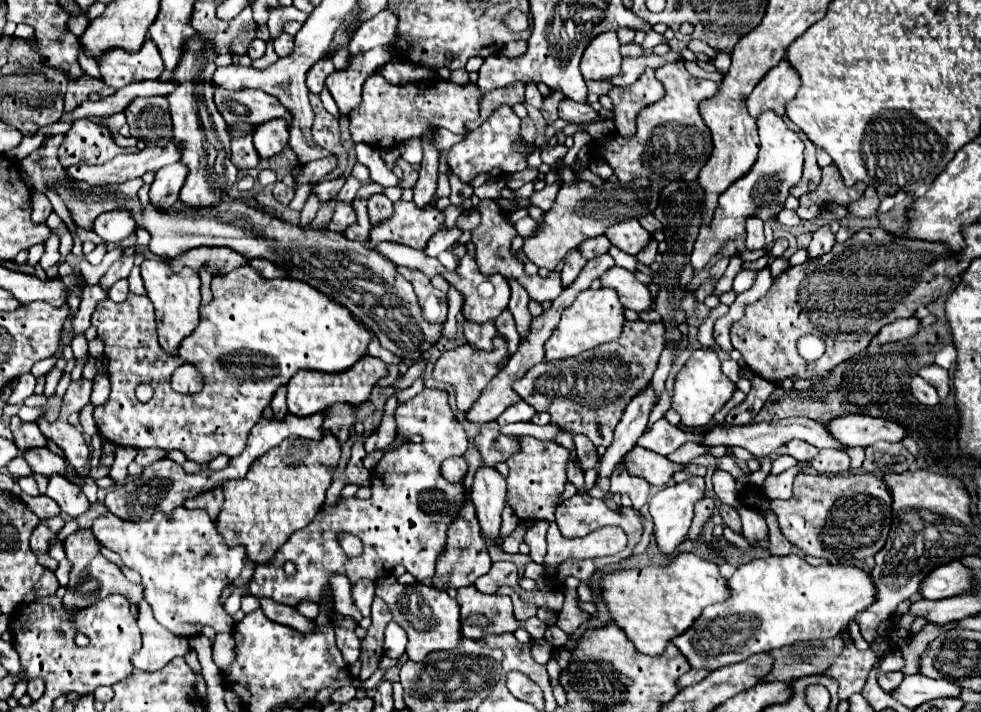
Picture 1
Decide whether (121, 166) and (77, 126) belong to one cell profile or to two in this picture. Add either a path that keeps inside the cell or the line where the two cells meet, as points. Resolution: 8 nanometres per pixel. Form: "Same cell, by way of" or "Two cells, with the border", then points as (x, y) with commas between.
Two cells, with the border (65, 168), (75, 166), (75, 164), (101, 165), (115, 159), (127, 150)

